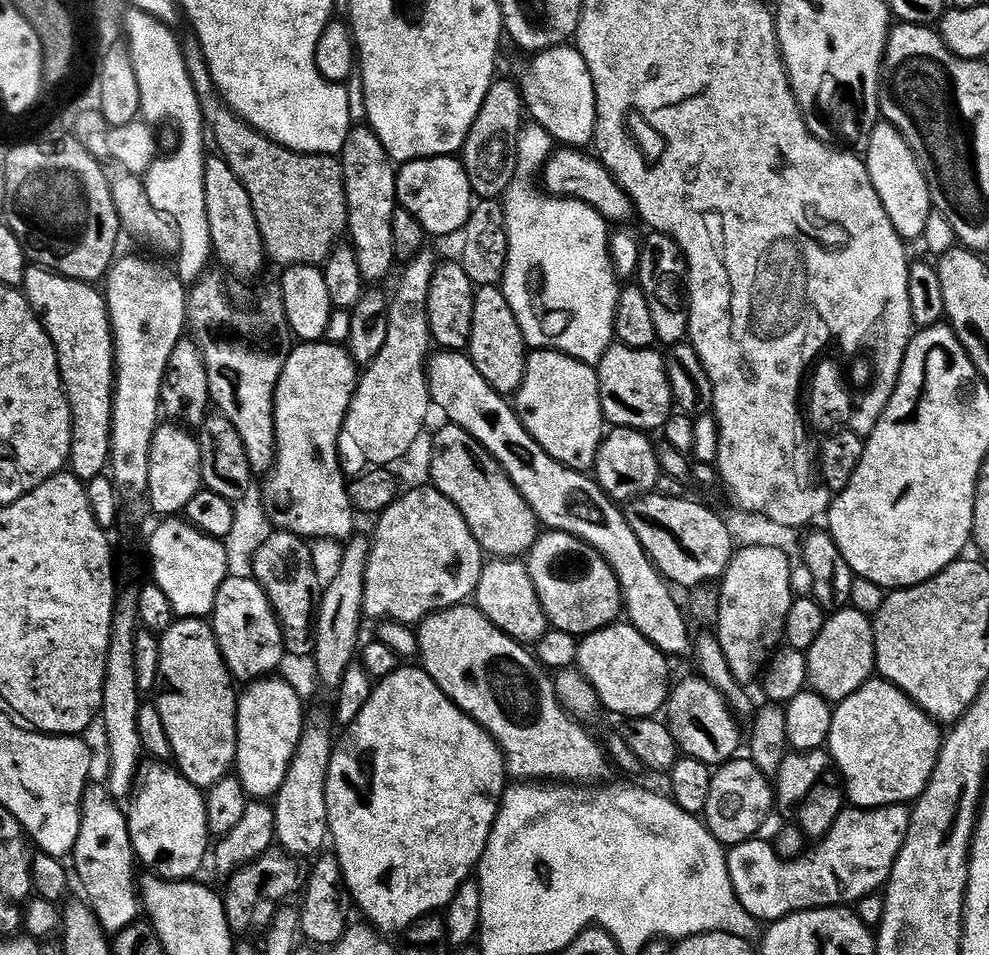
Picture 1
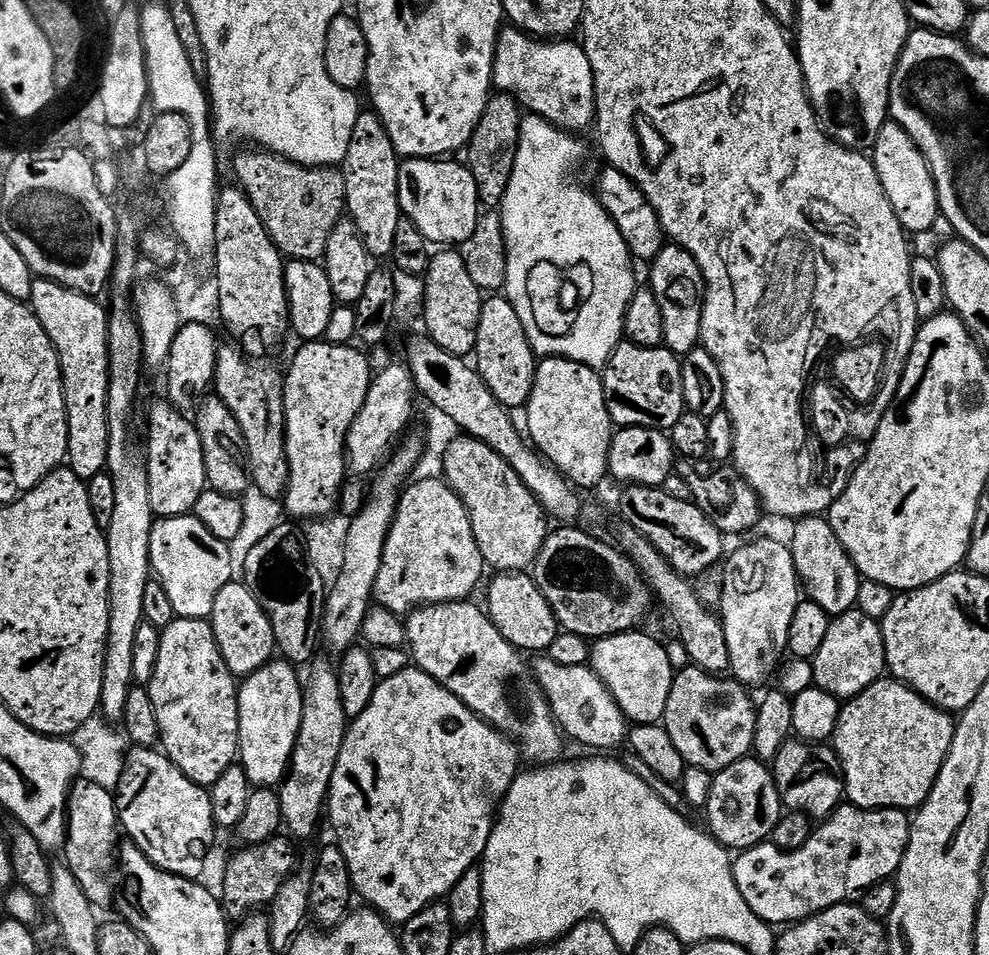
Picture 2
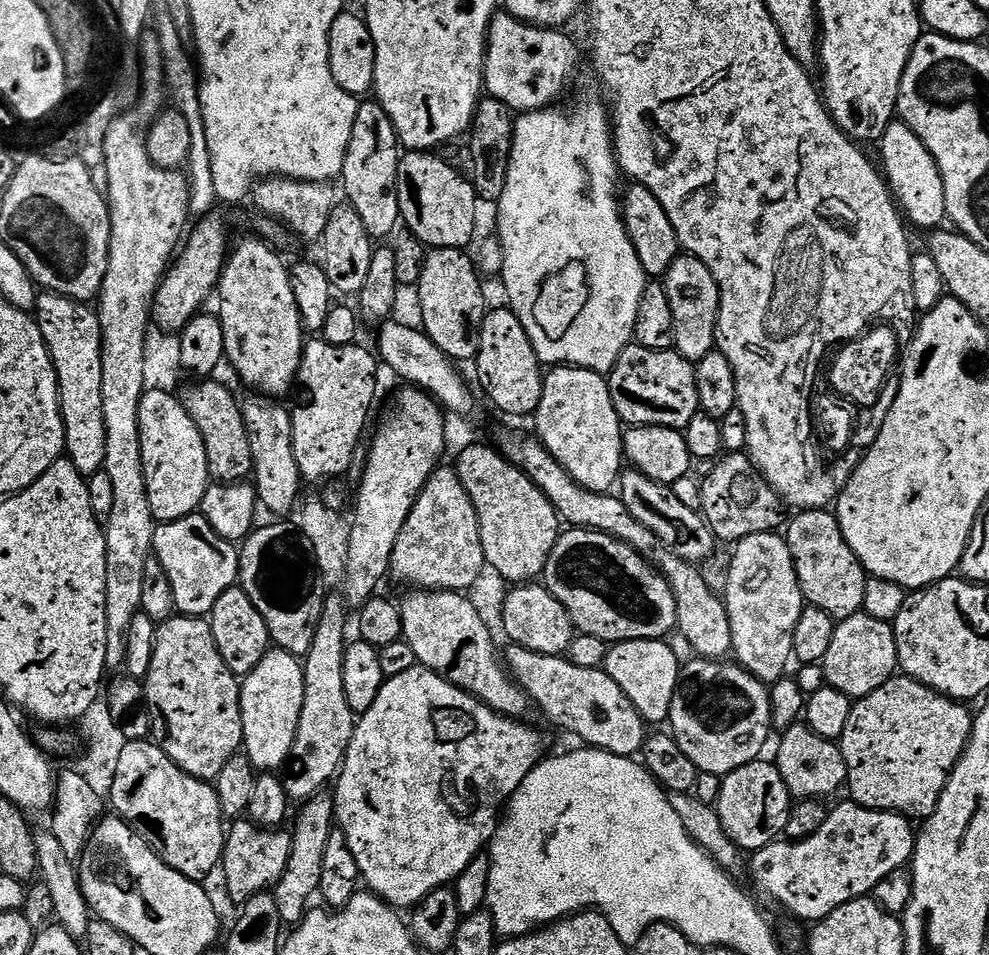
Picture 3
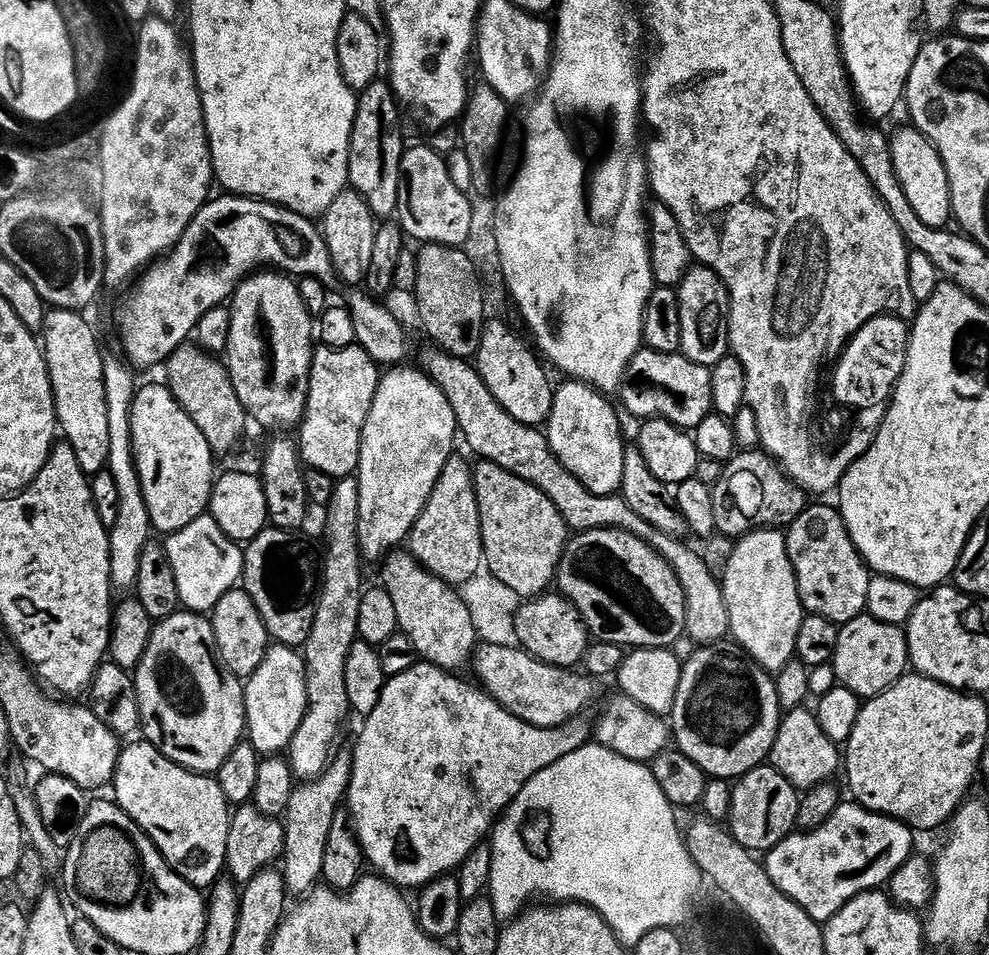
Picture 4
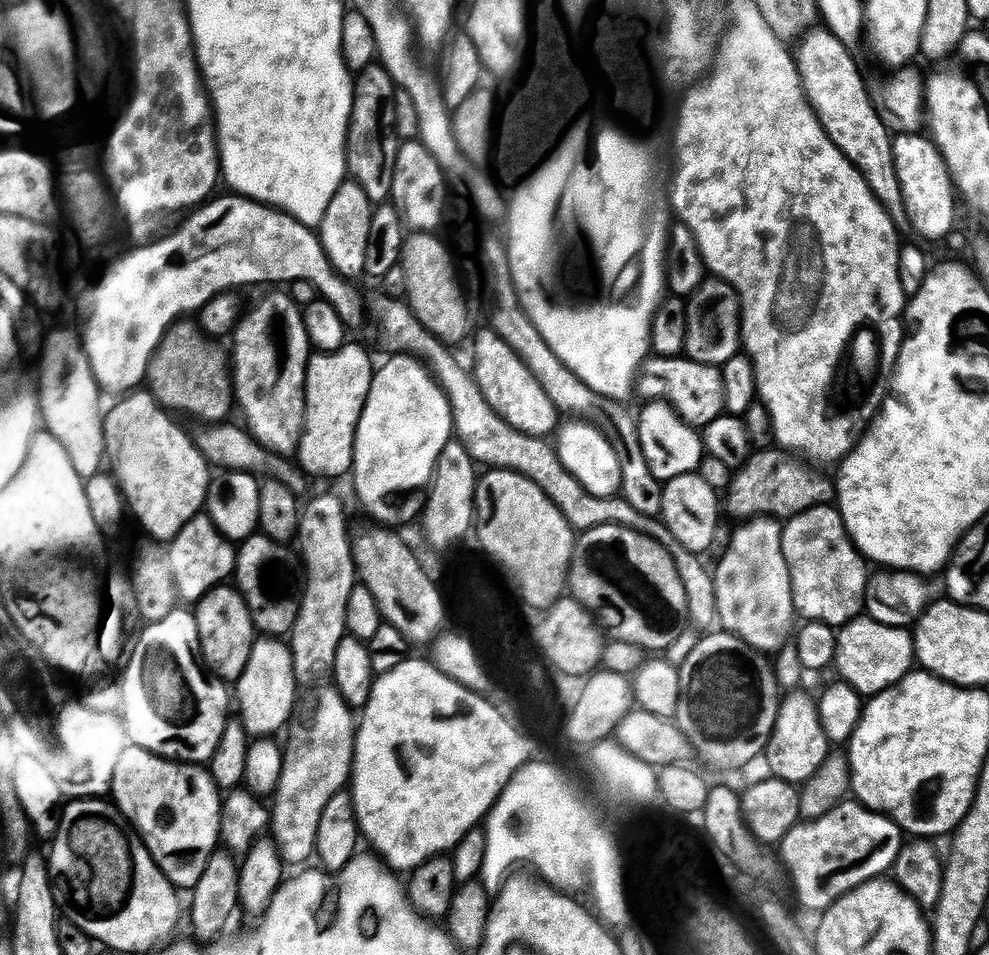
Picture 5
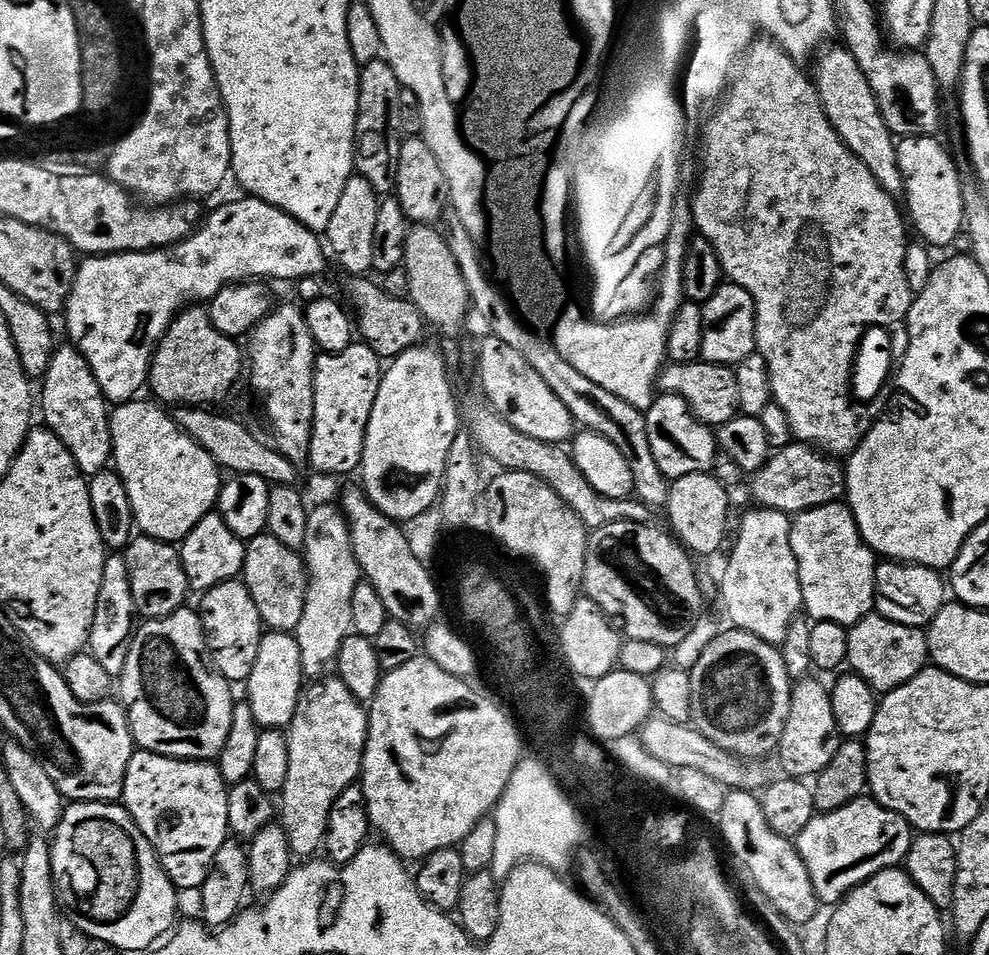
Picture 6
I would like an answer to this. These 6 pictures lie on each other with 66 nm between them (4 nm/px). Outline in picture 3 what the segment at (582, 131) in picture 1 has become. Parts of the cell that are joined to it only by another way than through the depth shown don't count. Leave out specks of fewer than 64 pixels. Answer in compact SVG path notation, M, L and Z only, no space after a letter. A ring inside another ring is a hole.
M506 10L497 11L496 15L492 17L491 22L488 24L488 46L484 53L484 87L483 91L489 97L498 102L502 102L511 108L513 113L523 114L526 112L538 112L541 108L550 108L557 103L556 100L568 88L568 79L576 72L576 44L567 36L567 31L557 30L554 28L535 28L533 24L524 24L518 18L514 18Z

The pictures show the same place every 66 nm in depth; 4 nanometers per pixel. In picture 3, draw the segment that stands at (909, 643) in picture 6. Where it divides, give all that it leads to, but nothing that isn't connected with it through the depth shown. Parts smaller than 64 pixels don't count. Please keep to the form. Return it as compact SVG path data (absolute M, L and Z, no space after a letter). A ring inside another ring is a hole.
M863 610L837 623L834 638L830 638L826 658L822 661L825 685L852 697L853 701L874 694L878 686L897 675L899 666L898 646L891 623L869 616Z

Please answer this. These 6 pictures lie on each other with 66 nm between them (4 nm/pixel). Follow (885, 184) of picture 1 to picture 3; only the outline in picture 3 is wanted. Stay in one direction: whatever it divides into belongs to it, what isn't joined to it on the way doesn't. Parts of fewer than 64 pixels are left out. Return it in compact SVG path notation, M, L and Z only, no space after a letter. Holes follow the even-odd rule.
M893 122L884 132L884 137L878 141L878 148L881 158L884 159L883 175L907 223L917 224L915 227L920 230L939 229L940 223L948 215L946 192L942 186L942 174L938 170L938 162L934 162L930 150L926 150L922 138L918 138L918 134L910 130L910 126L902 122Z

